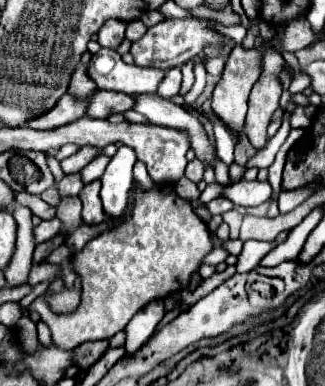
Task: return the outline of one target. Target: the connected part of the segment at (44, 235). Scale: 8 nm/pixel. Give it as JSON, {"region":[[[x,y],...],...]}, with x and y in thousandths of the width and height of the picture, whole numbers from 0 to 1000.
{"region":[[[178,565],[129,573],[105,596],[108,632],[123,632],[172,611],[191,591],[191,578]]]}

